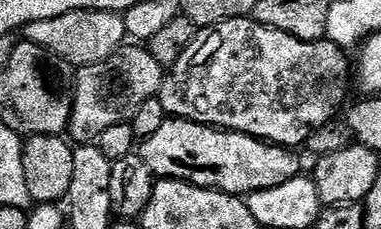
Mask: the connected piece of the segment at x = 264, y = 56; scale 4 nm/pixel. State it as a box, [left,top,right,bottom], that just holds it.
[159,16,351,146]

